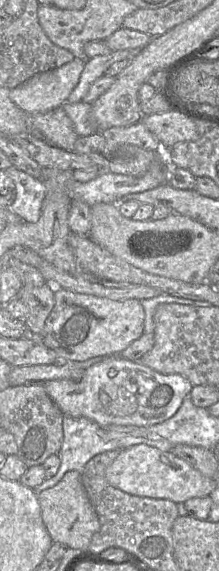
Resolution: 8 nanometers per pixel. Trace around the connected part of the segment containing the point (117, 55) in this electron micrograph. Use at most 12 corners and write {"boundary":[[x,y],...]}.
{"boundary":[[121,50],[85,61],[67,102],[83,100],[90,86],[115,62],[131,61],[141,50]]}

